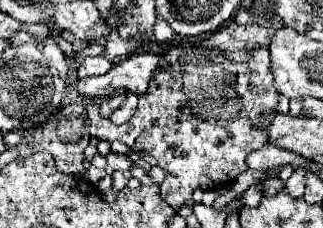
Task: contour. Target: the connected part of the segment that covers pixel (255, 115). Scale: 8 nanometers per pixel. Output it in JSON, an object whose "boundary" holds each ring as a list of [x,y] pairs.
{"boundary":[[[191,43],[169,46],[156,71],[159,73],[151,79],[151,90],[139,97],[135,115],[127,123],[113,125],[99,113],[101,101],[87,103],[91,137],[109,143],[121,141],[131,149],[153,155],[157,165],[167,171],[161,183],[161,197],[175,211],[179,211],[195,189],[229,187],[237,175],[247,171],[247,155],[267,143],[267,125],[271,115],[277,113],[279,95],[273,87],[269,49],[259,45],[251,51],[255,55],[249,61],[233,63]]]}

